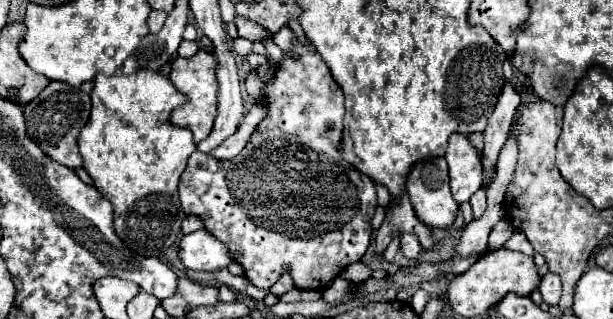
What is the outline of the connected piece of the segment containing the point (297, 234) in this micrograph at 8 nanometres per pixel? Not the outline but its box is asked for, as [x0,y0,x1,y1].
[180,40,376,290]

